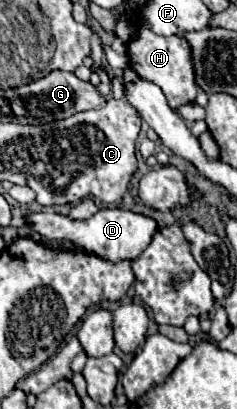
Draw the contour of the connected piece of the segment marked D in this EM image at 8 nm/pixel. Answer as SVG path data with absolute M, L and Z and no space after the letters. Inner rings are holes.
M98 210L92 218L88 220L74 220L66 214L58 214L58 212L34 212L34 214L26 214L24 216L26 224L38 232L40 236L48 238L48 240L68 240L80 248L84 248L86 252L94 252L96 256L110 260L110 262L122 262L122 260L134 260L138 258L138 254L142 254L142 250L150 244L154 232L158 230L158 224L142 214L134 214L130 210Z

